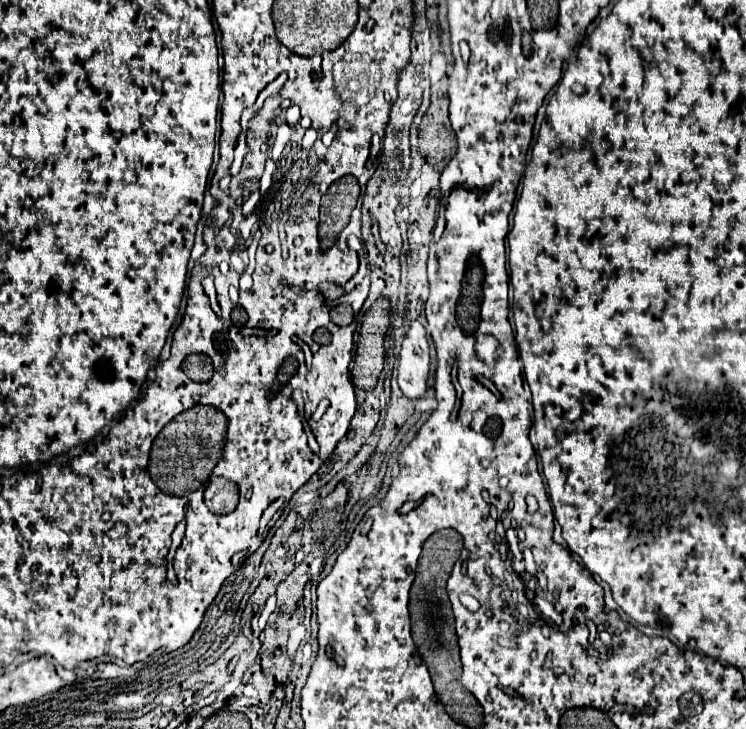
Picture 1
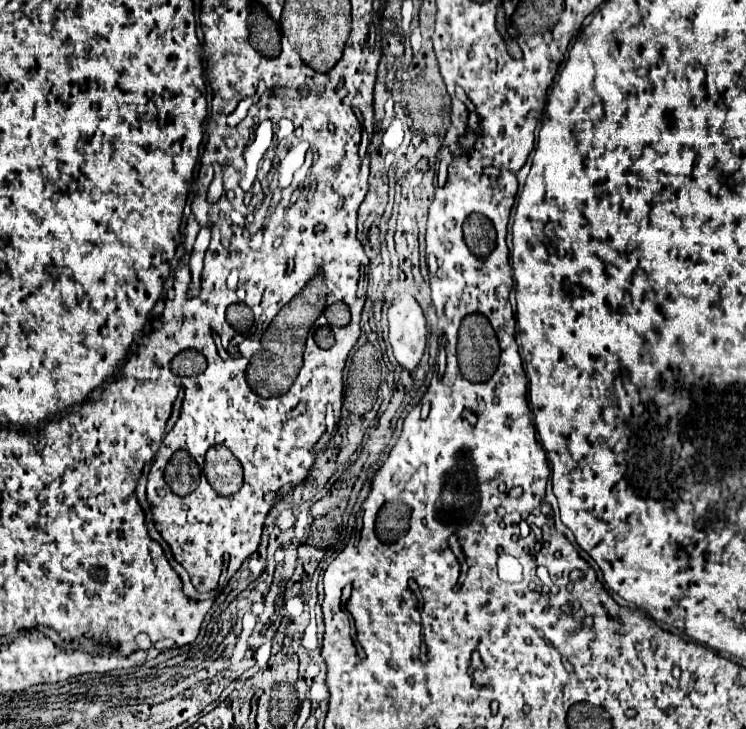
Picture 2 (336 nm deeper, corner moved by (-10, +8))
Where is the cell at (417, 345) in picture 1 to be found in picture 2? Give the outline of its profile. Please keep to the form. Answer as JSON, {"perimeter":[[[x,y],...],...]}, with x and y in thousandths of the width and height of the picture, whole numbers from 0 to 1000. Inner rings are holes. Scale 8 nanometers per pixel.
{"perimeter":[[[534,405],[520,421],[520,468],[534,501],[555,506],[571,476],[571,438],[550,405]]]}

